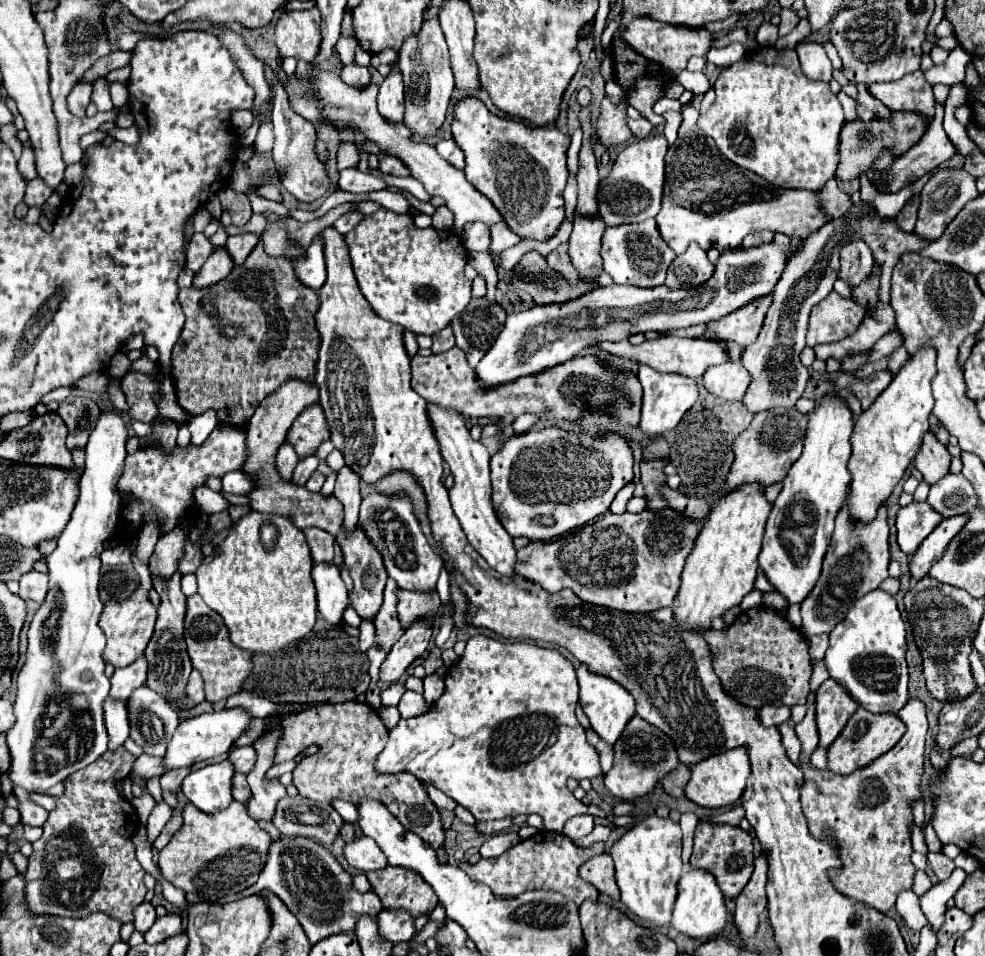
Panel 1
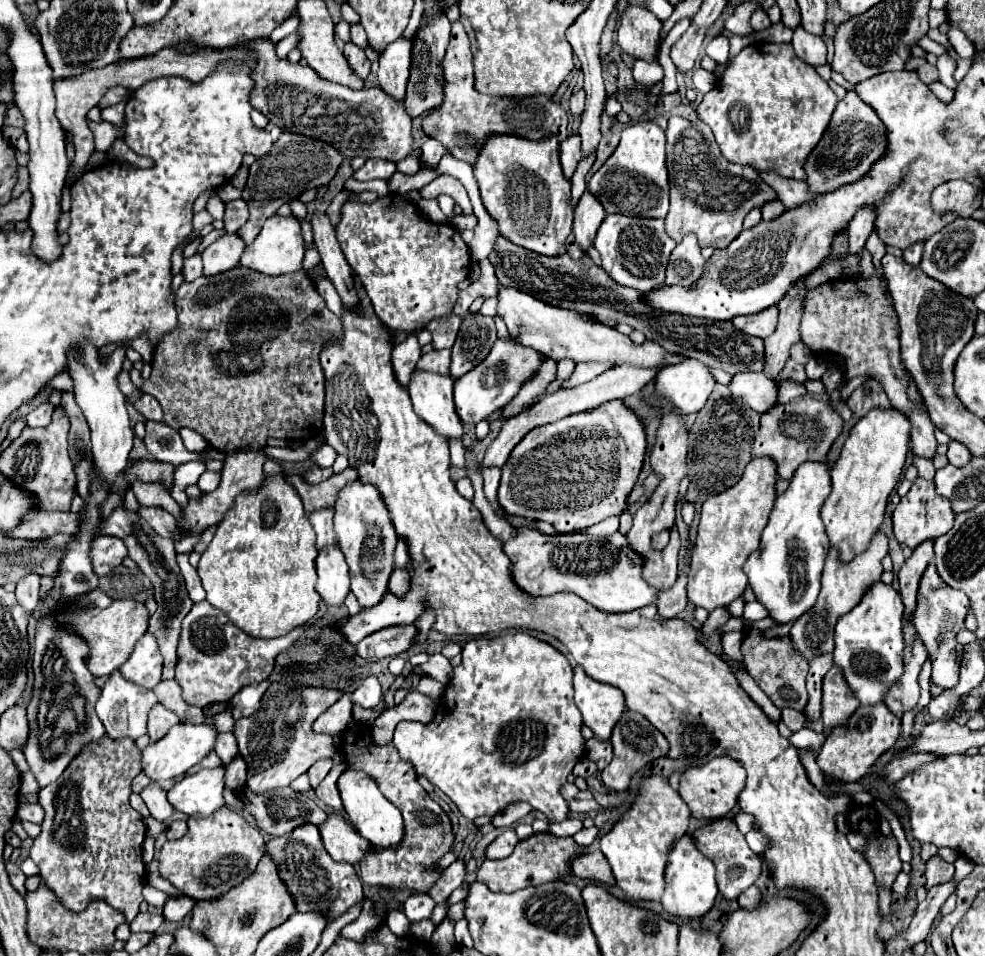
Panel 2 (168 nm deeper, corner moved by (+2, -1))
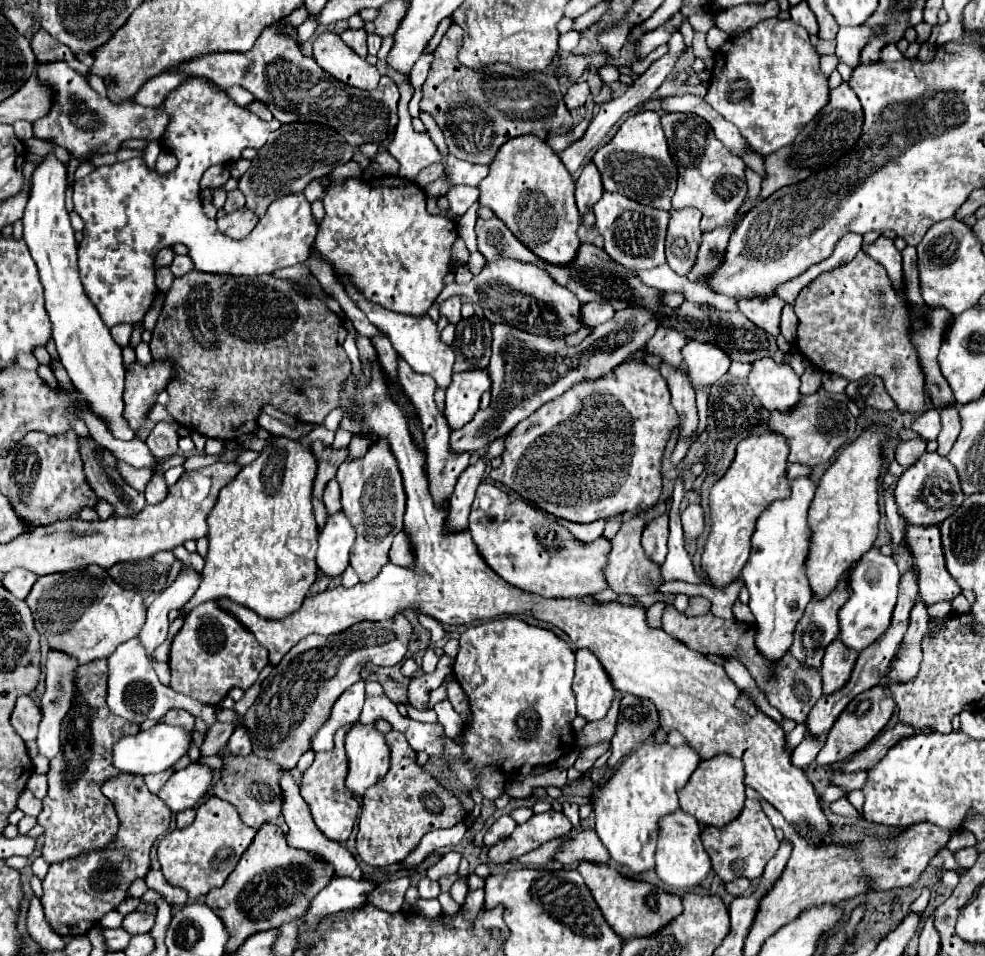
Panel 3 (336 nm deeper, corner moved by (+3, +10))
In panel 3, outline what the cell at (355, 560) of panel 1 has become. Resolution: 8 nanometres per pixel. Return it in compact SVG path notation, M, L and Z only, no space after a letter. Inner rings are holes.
M380 442L368 448L366 456L358 460L344 460L338 468L336 480L342 490L342 512L356 528L356 542L350 552L350 566L360 576L360 582L366 584L380 574L380 568L388 562L392 540L402 530L406 496L400 470L396 468L396 460L388 446Z

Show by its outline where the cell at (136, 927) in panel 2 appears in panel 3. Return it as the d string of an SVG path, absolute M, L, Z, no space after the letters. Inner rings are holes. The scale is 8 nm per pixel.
M130 912L126 914L124 922L122 922L122 928L128 930L130 934L144 934L144 932L150 932L152 930L152 924L154 924L156 916L154 914L146 914L146 912Z

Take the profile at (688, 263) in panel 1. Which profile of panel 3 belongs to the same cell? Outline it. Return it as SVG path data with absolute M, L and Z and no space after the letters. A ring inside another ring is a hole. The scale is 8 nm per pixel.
M696 208L670 210L670 226L666 236L666 260L668 266L678 274L686 276L696 262L700 248L700 212Z

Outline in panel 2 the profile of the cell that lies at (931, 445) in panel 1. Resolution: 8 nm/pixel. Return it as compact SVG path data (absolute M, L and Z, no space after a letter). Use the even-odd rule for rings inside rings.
M875 269L871 277L853 275L811 289L803 301L803 317L799 325L801 341L811 349L811 353L819 353L823 357L835 355L843 359L847 379L865 375L879 381L891 405L911 421L911 453L933 459L937 449L937 441L933 437L935 427L925 407L921 403L913 403L907 397L909 375L901 363L899 353L897 311L889 303L881 279L883 273Z

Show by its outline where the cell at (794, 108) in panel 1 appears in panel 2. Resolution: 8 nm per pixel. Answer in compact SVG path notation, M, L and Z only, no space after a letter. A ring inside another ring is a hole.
M767 43L767 45L749 45L741 49L723 71L721 81L709 91L697 107L699 119L707 123L723 151L723 155L741 165L751 165L759 171L777 171L789 179L805 181L803 161L815 143L819 143L829 119L835 111L837 95L829 85L817 75L815 67L797 59L791 43Z

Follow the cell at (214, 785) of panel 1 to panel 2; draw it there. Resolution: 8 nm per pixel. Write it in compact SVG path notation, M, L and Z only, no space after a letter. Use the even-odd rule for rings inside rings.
M215 767L215 769L201 769L195 775L183 777L179 783L173 785L173 789L167 791L169 803L177 811L181 811L189 817L209 817L213 811L217 811L219 807L225 805L225 801L223 801L223 773L225 773L223 767Z

